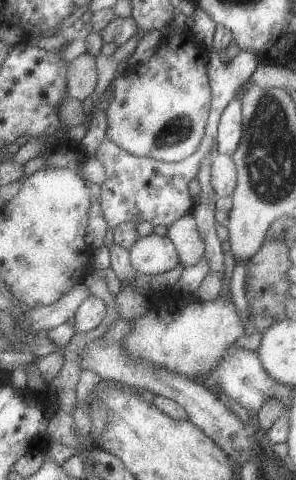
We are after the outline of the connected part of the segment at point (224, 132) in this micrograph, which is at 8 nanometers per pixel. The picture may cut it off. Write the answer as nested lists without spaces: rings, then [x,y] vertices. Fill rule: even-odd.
[[[233,98],[227,103],[216,127],[218,152],[231,157],[237,150],[243,132],[241,105],[238,100]]]

